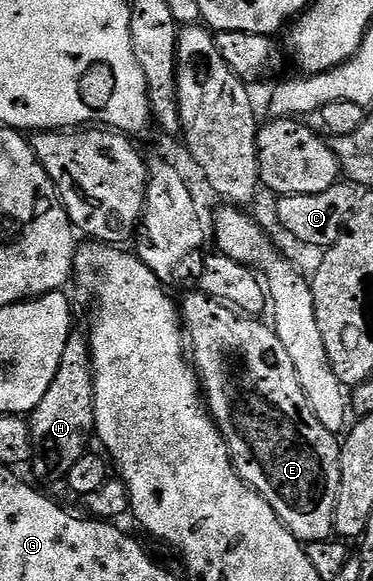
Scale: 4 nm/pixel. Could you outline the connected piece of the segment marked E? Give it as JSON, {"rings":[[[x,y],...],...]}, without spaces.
{"rings":[[[189,291],[184,294],[185,302],[179,305],[181,324],[184,336],[187,338],[188,348],[191,350],[191,361],[197,370],[199,384],[203,390],[203,400],[225,438],[225,445],[229,449],[229,457],[237,468],[237,473],[277,512],[277,518],[296,535],[298,541],[328,541],[334,536],[335,503],[339,499],[339,483],[341,482],[341,441],[323,423],[319,423],[315,411],[311,411],[311,403],[307,403],[307,395],[303,395],[303,387],[299,387],[299,375],[295,375],[295,366],[291,363],[283,343],[279,343],[279,335],[268,324],[253,315],[237,312],[236,309],[225,304],[224,301],[214,301],[206,293]]]}

